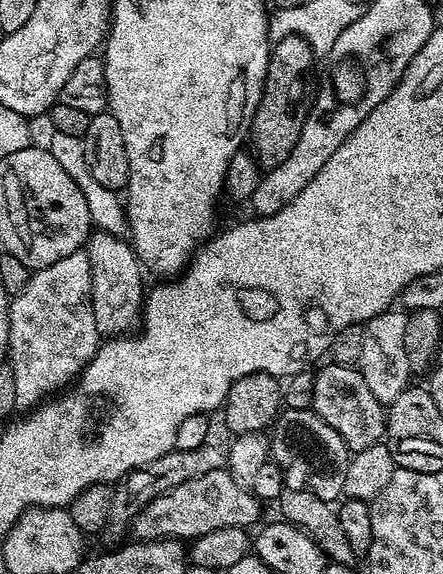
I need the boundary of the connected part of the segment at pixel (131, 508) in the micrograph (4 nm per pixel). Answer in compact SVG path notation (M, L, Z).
M219 409L209 416L207 437L199 448L191 451L179 451L177 449L168 452L164 457L152 461L147 467L139 467L138 470L130 472L125 479L121 480L113 488L114 500L110 506L110 522L104 528L104 535L110 539L118 539L122 534L127 534L128 528L134 519L148 504L156 497L160 497L168 489L180 485L189 479L200 477L204 473L221 471L229 461L229 449L232 436L226 424L226 412Z

